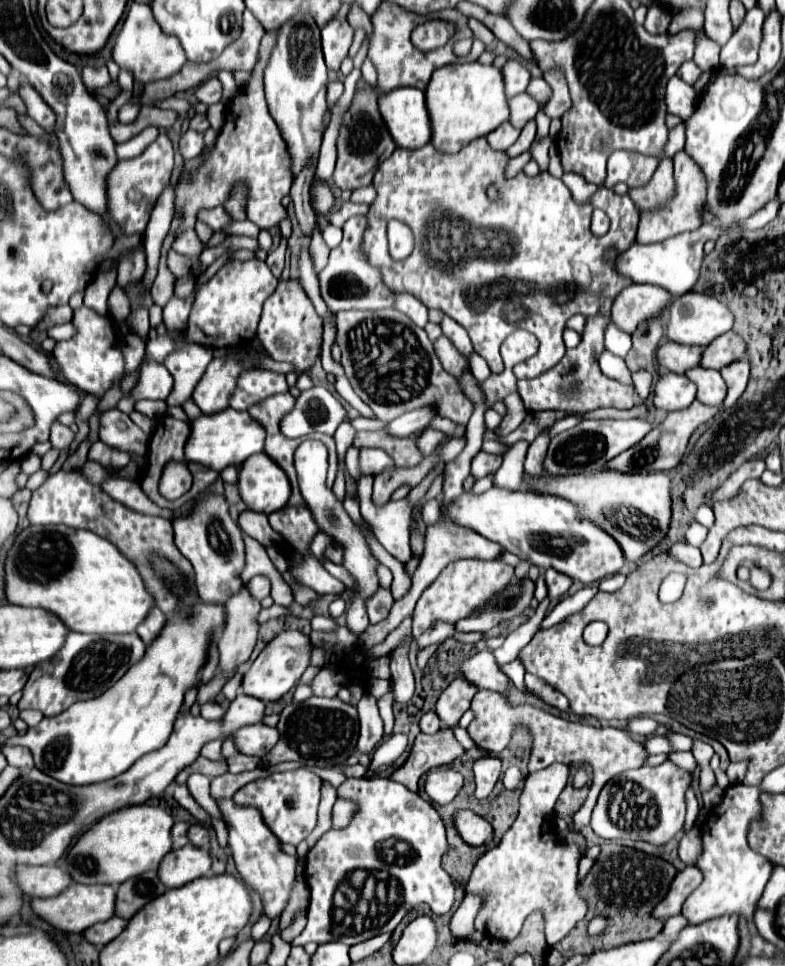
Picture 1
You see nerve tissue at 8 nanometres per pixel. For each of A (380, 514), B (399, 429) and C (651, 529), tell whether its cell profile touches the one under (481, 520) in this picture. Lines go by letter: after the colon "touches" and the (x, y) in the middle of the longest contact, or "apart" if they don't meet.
A: apart
B: apart
C: touches (588, 516)

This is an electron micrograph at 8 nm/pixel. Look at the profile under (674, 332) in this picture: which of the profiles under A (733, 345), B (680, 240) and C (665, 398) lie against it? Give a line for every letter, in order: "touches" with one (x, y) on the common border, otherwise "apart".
A: touches (718, 337)
B: touches (683, 293)
C: apart

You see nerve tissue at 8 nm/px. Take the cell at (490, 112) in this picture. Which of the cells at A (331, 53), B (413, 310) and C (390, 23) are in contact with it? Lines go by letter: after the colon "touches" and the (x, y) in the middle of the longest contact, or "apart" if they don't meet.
A: apart
B: apart
C: touches (446, 65)

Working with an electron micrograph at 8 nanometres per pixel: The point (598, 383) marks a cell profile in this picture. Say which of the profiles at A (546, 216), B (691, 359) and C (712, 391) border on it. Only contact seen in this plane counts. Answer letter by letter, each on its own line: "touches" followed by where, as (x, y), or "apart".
A: touches (545, 370)
B: apart
C: apart

